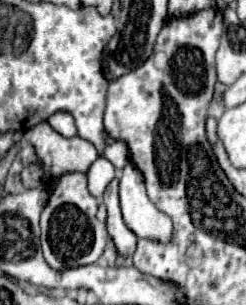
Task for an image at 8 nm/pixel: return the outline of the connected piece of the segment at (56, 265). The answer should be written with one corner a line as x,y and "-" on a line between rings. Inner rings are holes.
81,173
65,175
65,179
55,181
49,203
45,205
45,209
41,213
41,249
43,249
43,257
49,263
49,267
63,271
69,267
81,267
81,265
95,263
103,255
109,235
107,235
105,225
97,221
95,213
97,213
97,199
87,191
87,175
81,175

